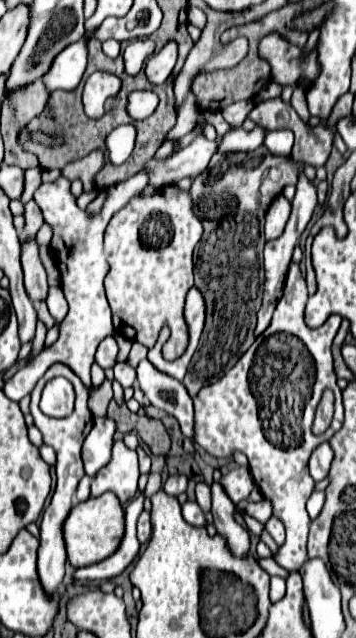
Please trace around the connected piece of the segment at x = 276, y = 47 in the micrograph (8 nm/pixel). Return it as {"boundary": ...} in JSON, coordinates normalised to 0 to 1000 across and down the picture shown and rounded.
{"boundary":[[[772,52],[739,58],[728,67],[728,89],[756,99],[761,124],[772,130],[829,133],[846,114],[868,127],[879,127],[890,121],[890,111],[896,111],[890,89],[874,86],[874,92],[862,92],[857,99],[840,99],[840,86],[846,86],[840,74],[806,67],[795,58],[784,58]]]}

